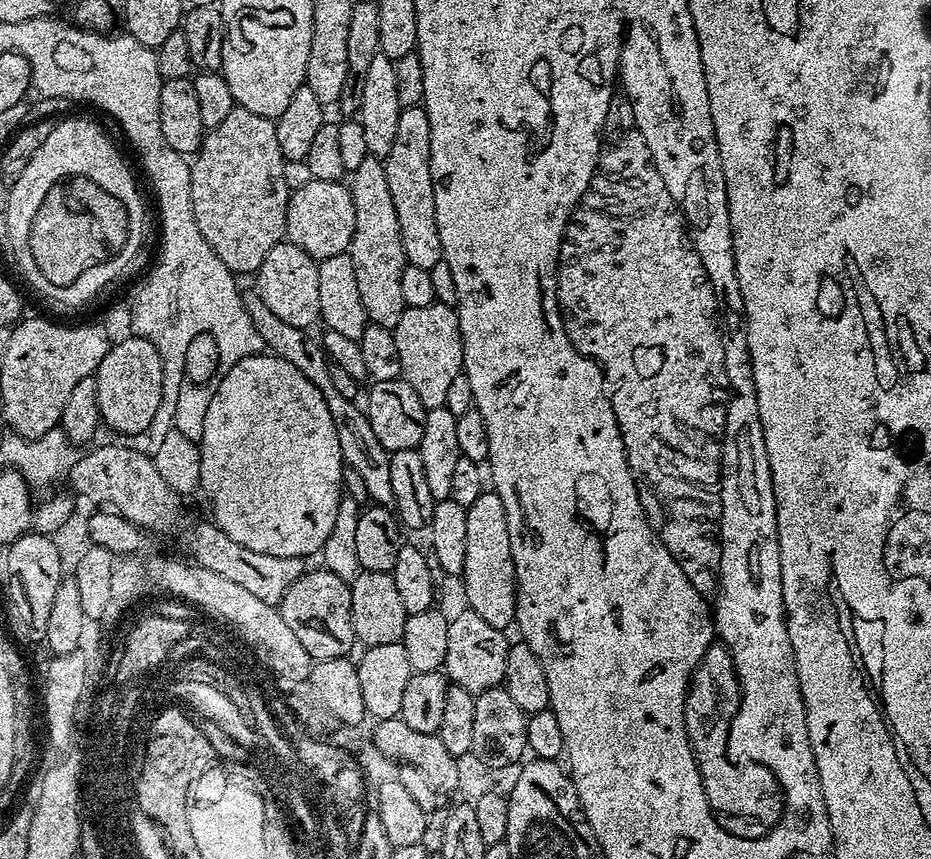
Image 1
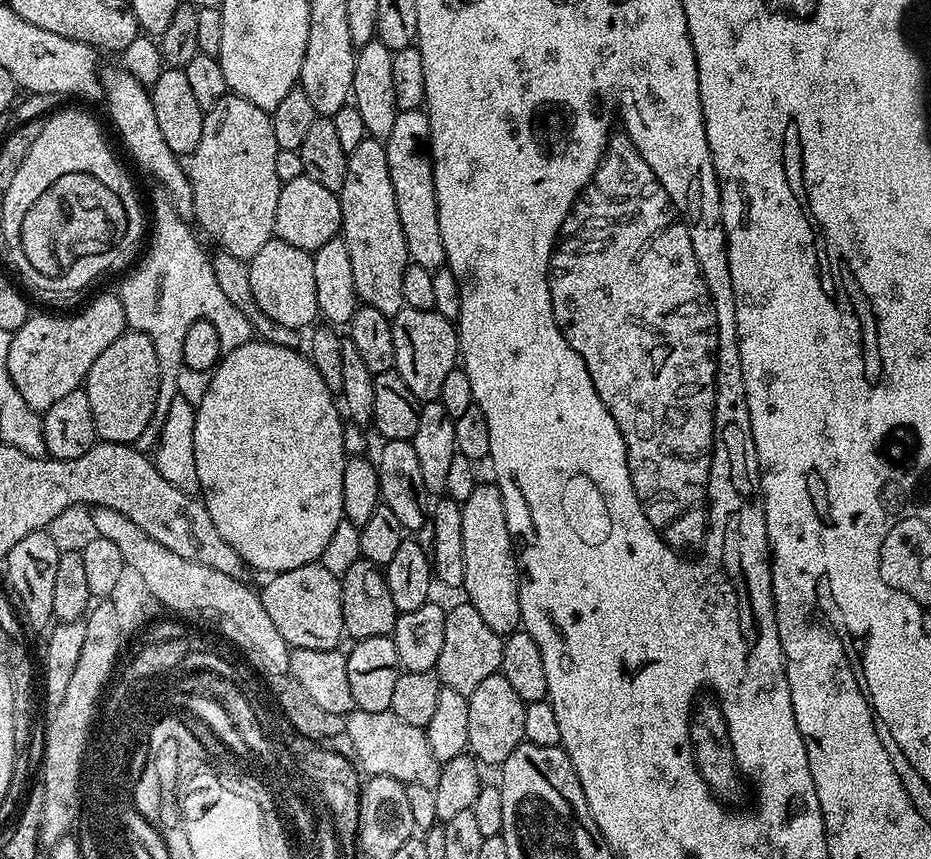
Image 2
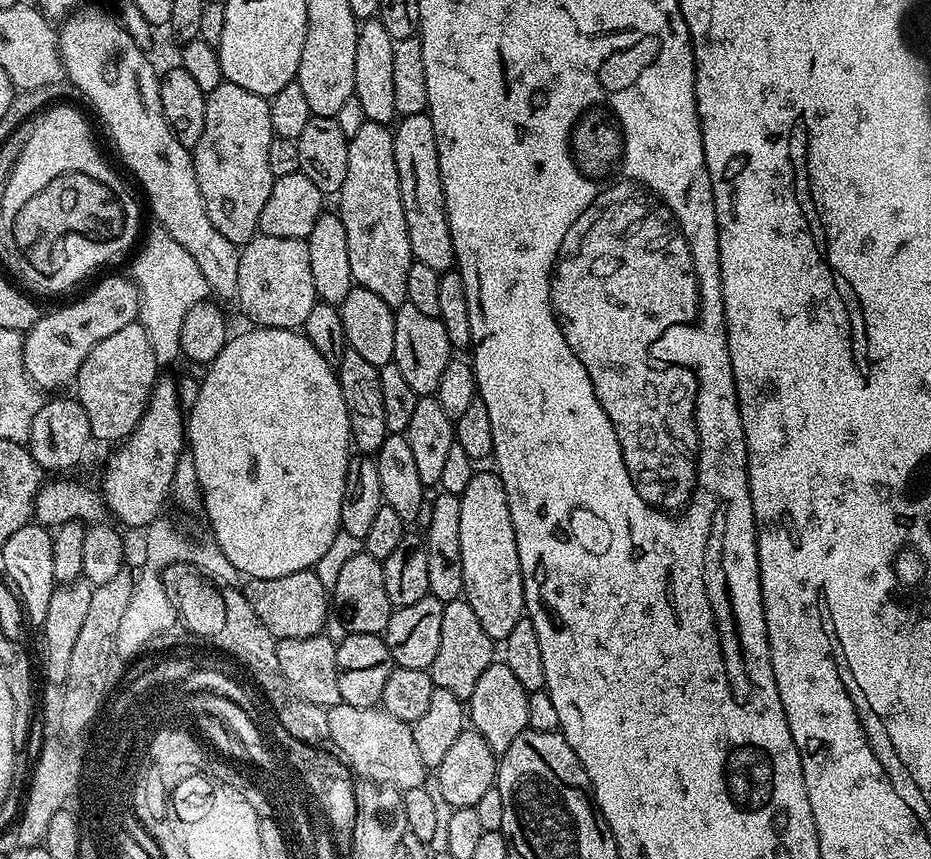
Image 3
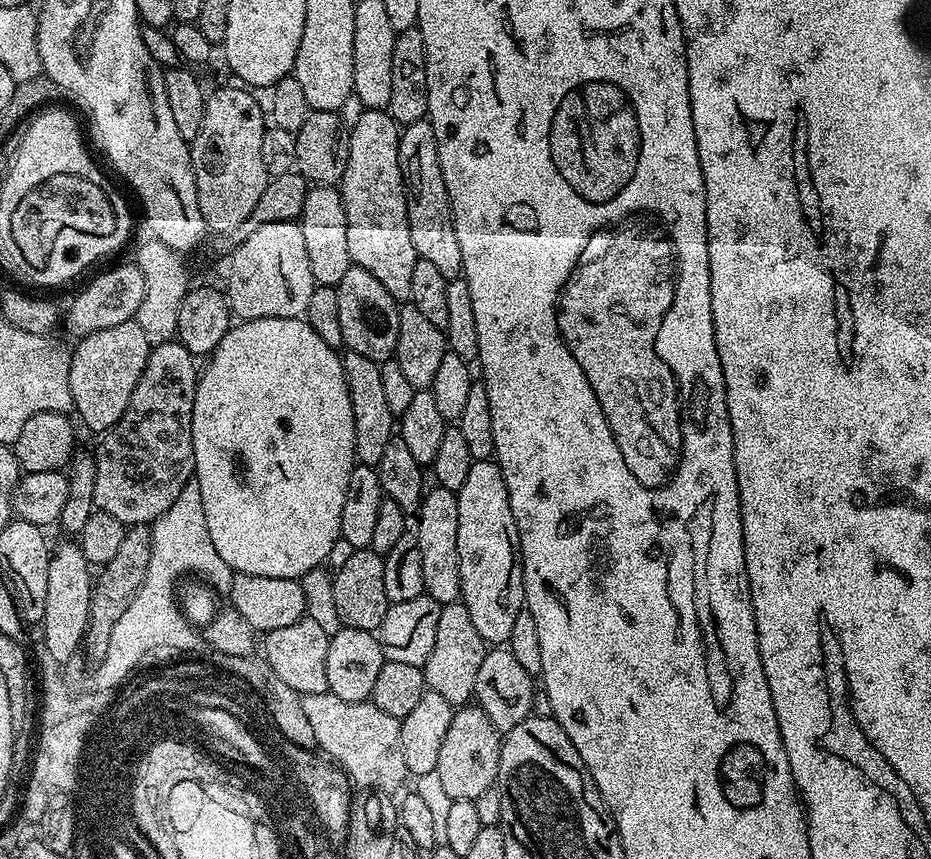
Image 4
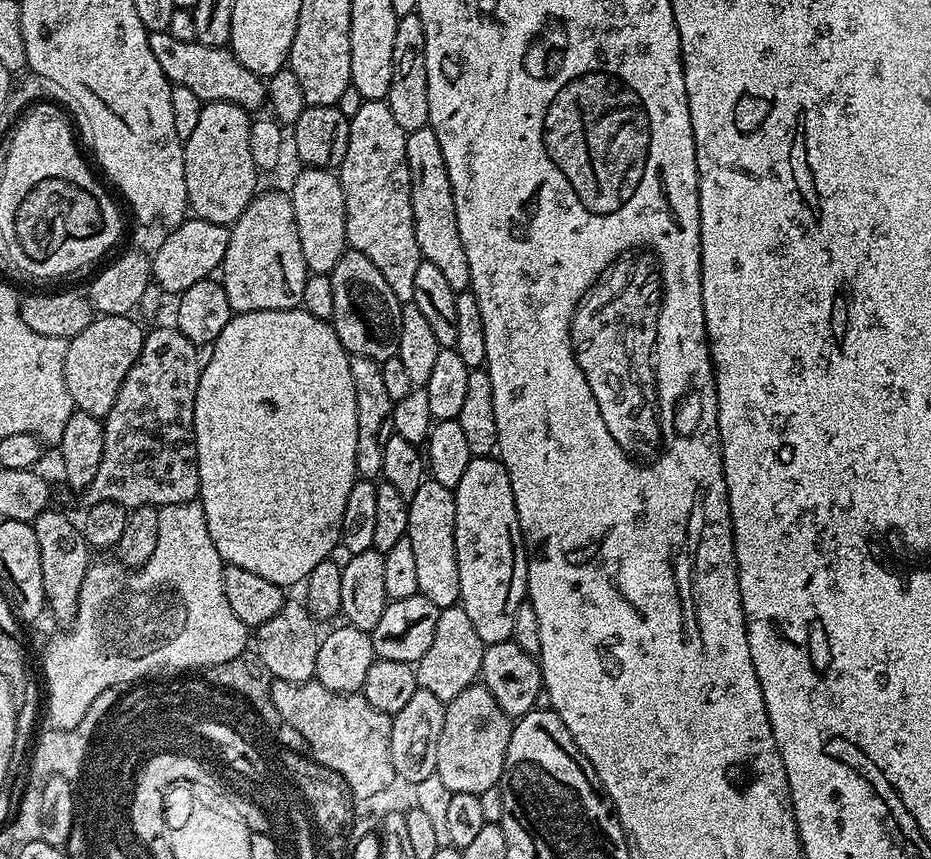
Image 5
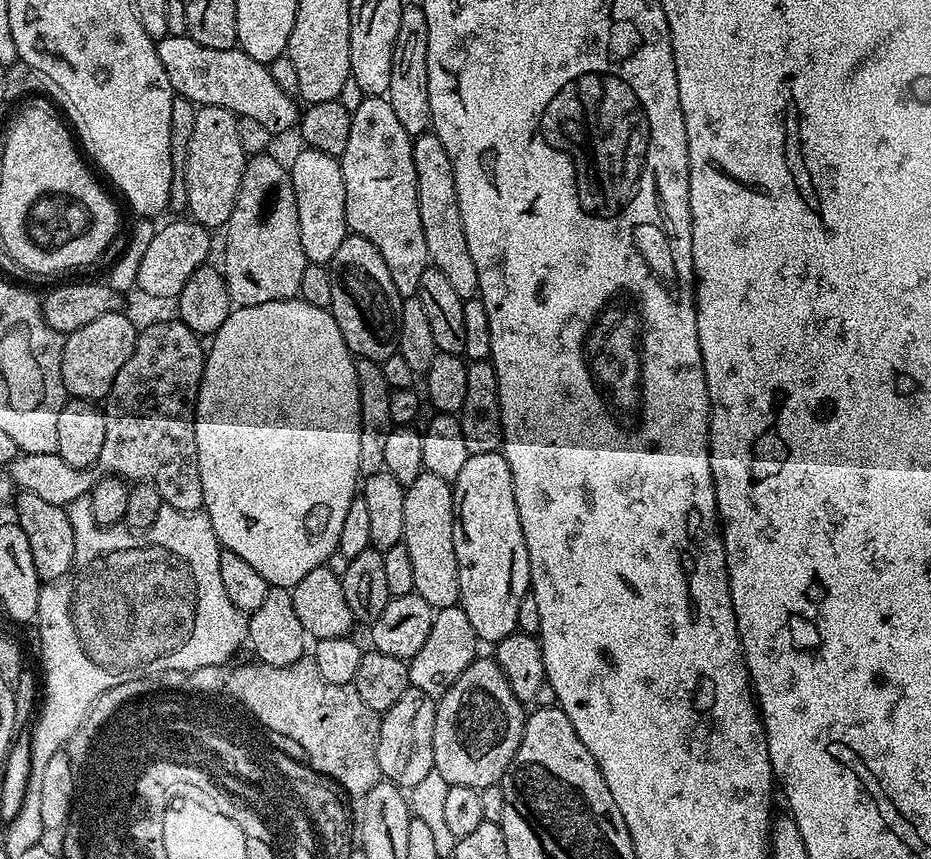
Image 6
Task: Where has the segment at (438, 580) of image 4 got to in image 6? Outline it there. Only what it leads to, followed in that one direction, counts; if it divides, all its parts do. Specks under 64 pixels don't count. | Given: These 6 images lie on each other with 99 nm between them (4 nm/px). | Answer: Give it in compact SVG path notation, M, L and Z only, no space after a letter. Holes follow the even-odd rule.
M421 471L412 484L407 485L404 494L404 538L402 548L408 551L408 564L412 567L412 584L416 595L426 598L434 610L455 608L460 602L460 583L458 582L458 562L454 554L454 534L452 521L453 485L438 478L438 474Z

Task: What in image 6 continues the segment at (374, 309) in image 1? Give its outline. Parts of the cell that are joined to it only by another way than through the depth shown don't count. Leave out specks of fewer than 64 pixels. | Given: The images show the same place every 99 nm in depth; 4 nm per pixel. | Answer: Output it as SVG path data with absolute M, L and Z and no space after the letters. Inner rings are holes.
M369 96L352 113L350 138L344 155L339 157L340 173L344 176L344 219L357 236L365 236L380 251L392 272L392 281L402 298L412 298L420 291L420 279L429 267L428 247L422 230L420 203L416 197L416 167L412 157L413 137L398 122L398 114L384 96Z

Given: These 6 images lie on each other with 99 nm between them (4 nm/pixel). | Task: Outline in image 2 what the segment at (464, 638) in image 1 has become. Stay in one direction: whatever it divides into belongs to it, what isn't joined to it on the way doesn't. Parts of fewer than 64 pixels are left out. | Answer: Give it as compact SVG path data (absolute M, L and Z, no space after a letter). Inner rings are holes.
M461 602L452 609L449 607L444 617L446 630L442 634L442 654L438 654L434 671L443 687L458 690L458 694L469 697L474 690L478 690L485 678L499 673L504 642L497 632L486 626L486 622L482 622L478 610L474 610L472 604Z

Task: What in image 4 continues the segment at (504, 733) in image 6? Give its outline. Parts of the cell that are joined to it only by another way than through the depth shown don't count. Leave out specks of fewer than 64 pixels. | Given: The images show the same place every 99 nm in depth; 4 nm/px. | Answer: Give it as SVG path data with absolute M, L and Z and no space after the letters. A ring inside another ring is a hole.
M460 706L453 711L446 742L438 754L438 773L443 789L454 800L476 800L487 788L493 787L498 774L502 733L486 718L478 706Z

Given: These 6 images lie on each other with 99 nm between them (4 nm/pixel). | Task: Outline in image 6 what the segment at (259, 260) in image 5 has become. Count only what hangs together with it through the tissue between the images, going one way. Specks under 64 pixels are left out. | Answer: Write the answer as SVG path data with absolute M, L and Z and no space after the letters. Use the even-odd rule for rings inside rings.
M271 154L253 155L245 163L240 179L240 189L236 195L236 205L226 225L228 245L224 248L224 268L222 275L228 286L231 303L236 306L261 304L271 300L291 300L299 293L304 273L304 251L300 241L296 192L292 188L289 169L284 168Z

